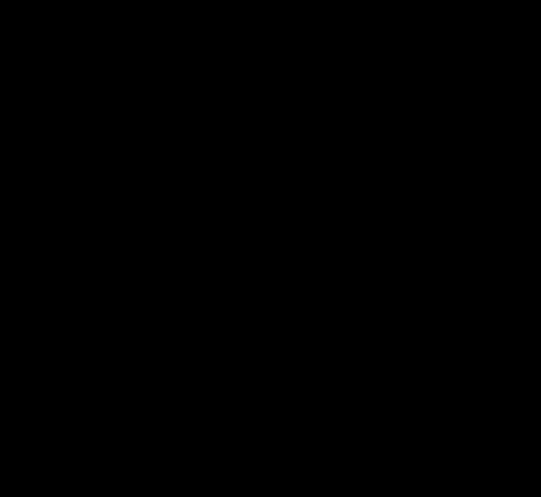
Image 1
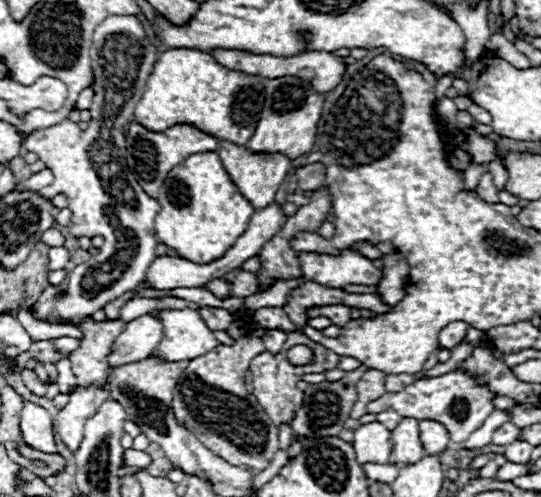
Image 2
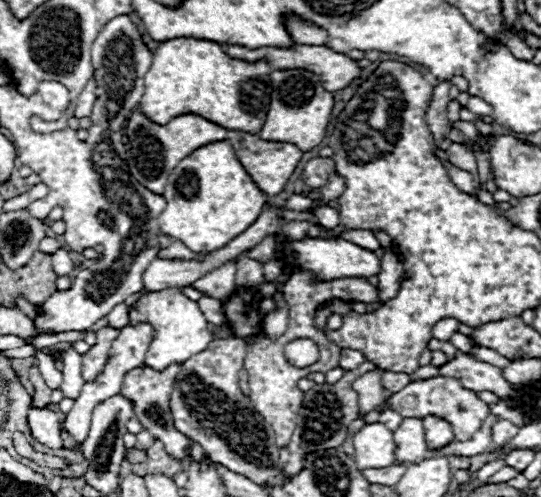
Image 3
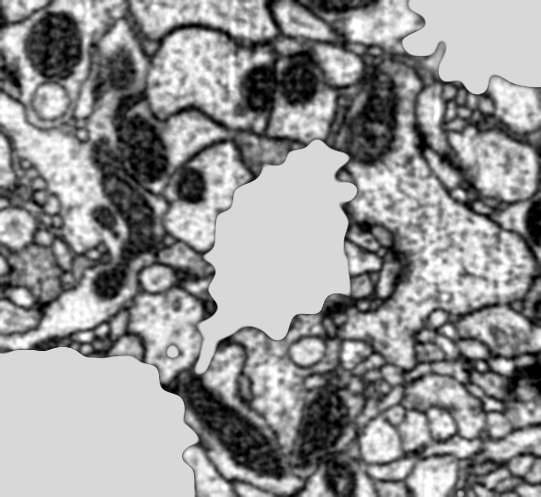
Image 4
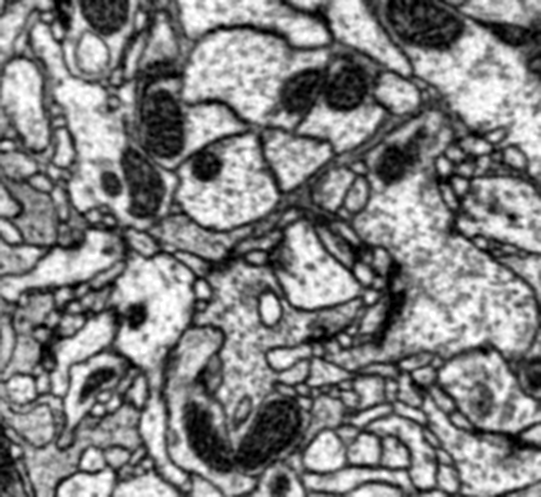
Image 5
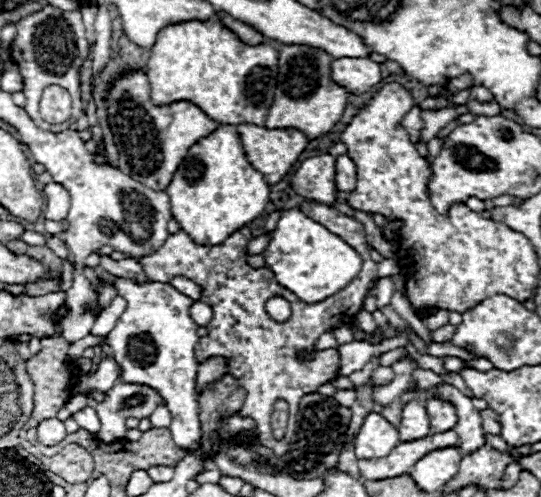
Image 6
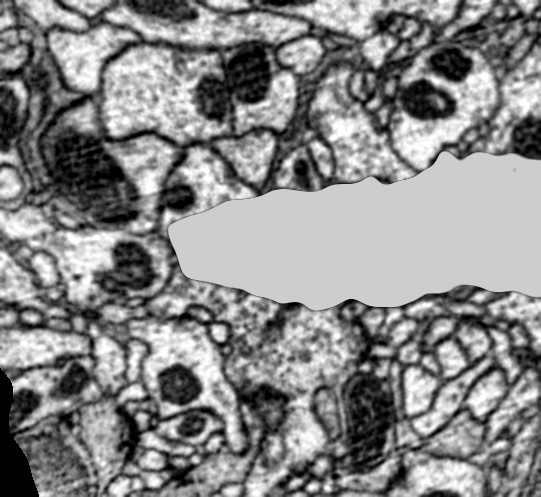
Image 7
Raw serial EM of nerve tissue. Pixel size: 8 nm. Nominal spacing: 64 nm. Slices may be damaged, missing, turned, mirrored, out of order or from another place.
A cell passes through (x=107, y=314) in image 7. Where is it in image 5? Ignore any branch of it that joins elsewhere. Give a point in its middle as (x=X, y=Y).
(x=141, y=243)

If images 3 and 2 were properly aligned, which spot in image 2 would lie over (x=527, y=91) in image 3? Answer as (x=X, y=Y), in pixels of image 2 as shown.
(x=526, y=99)

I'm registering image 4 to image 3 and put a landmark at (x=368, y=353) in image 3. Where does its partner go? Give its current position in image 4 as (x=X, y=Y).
(x=370, y=348)

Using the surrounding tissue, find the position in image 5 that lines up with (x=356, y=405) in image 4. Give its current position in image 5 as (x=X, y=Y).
(x=310, y=417)

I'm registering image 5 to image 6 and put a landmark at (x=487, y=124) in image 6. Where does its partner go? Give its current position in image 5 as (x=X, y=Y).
(x=510, y=180)

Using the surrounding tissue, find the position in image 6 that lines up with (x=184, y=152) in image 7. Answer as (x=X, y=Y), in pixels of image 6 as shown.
(x=213, y=124)

